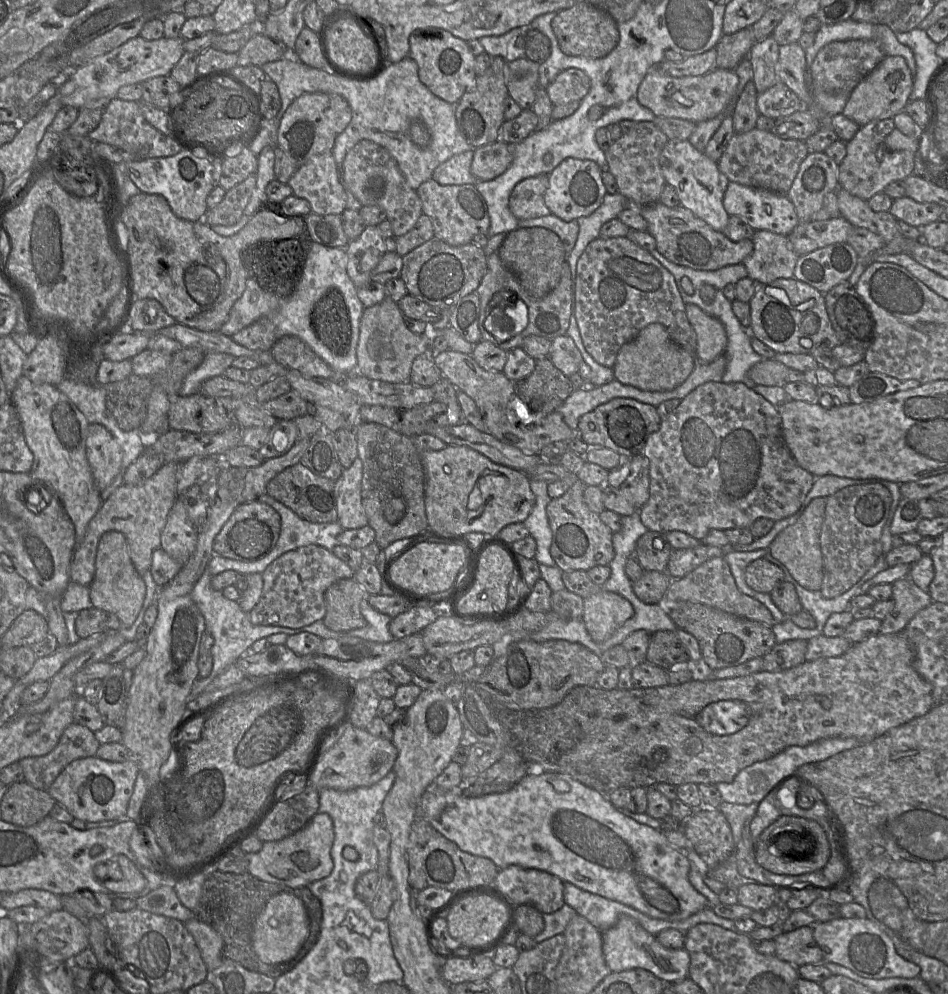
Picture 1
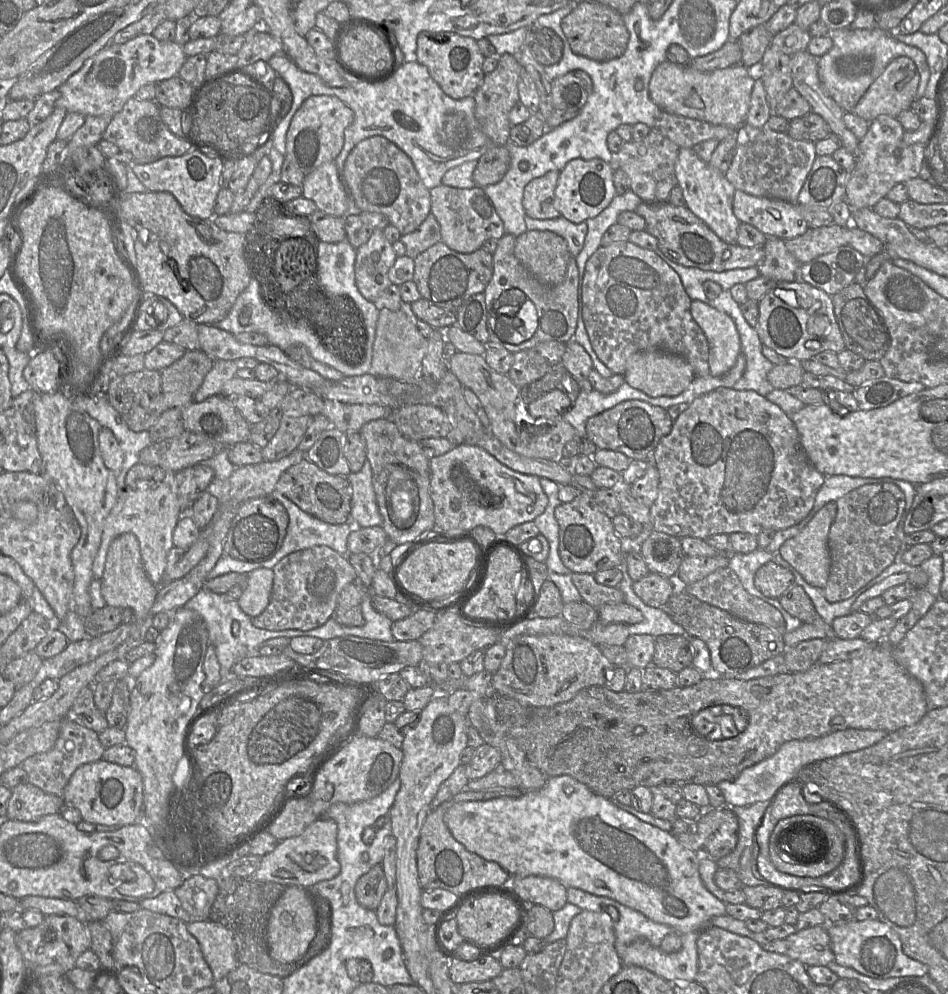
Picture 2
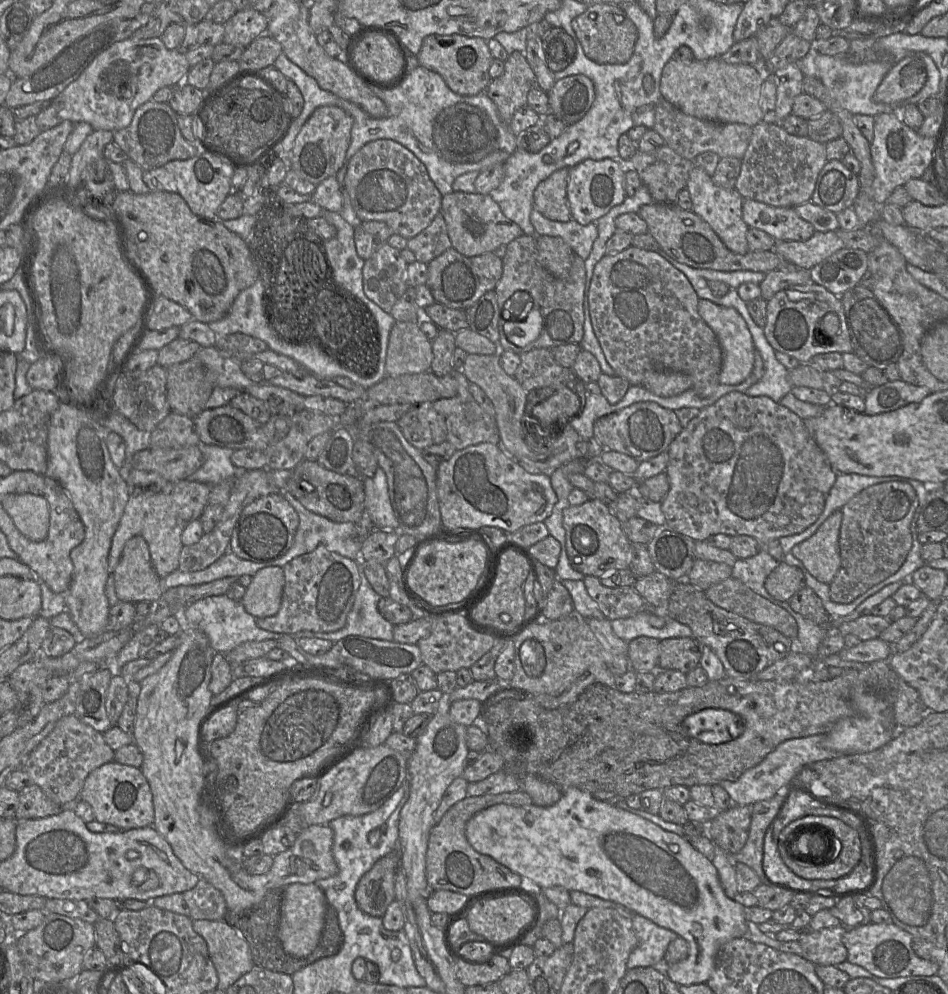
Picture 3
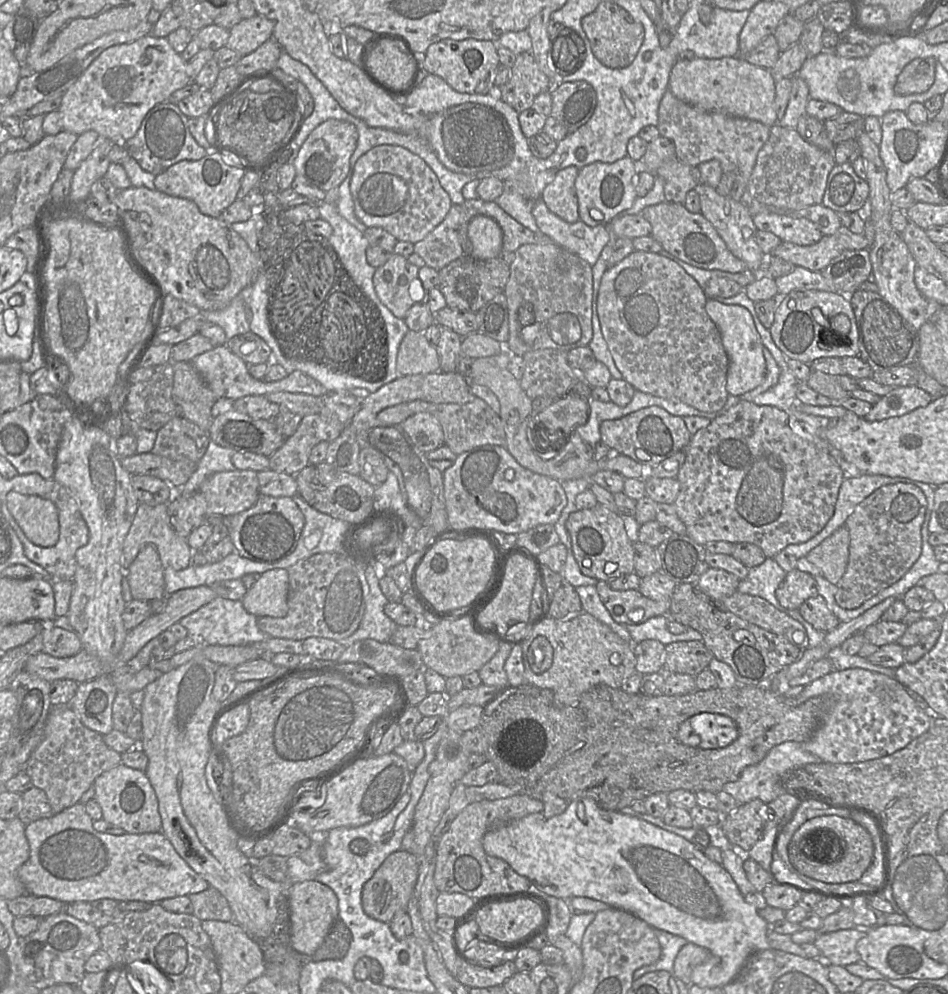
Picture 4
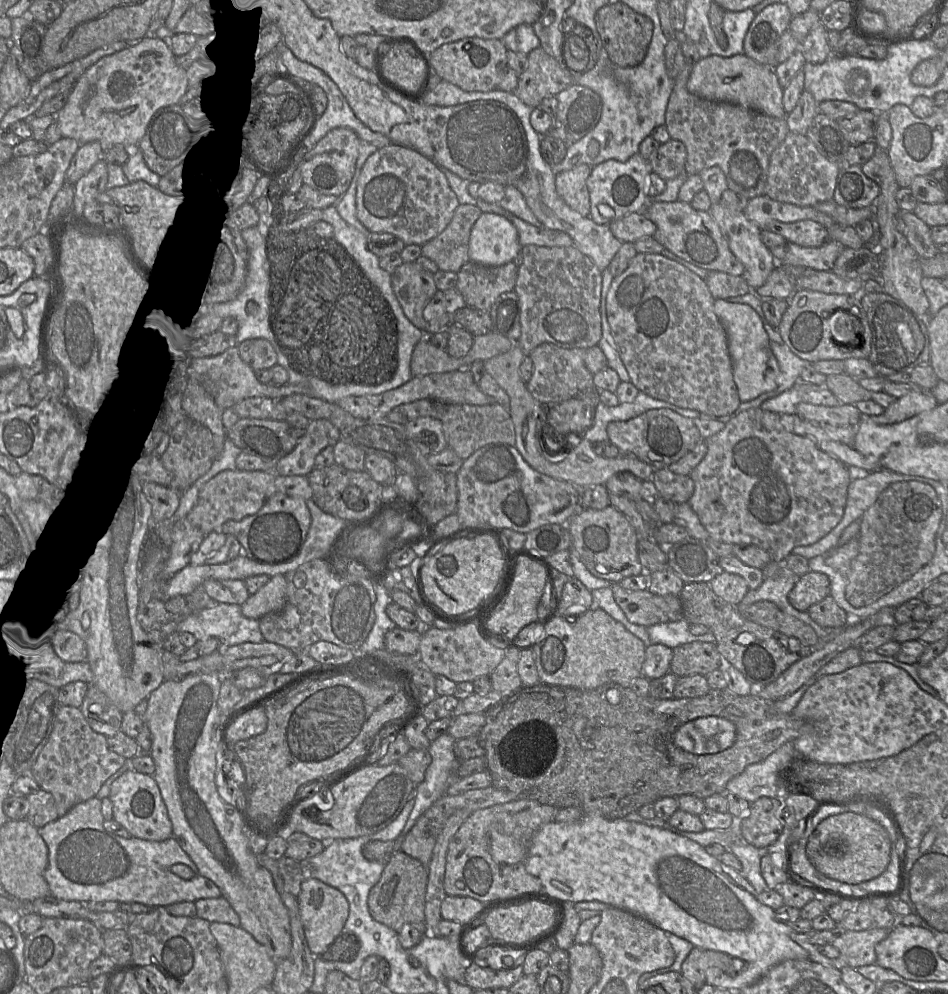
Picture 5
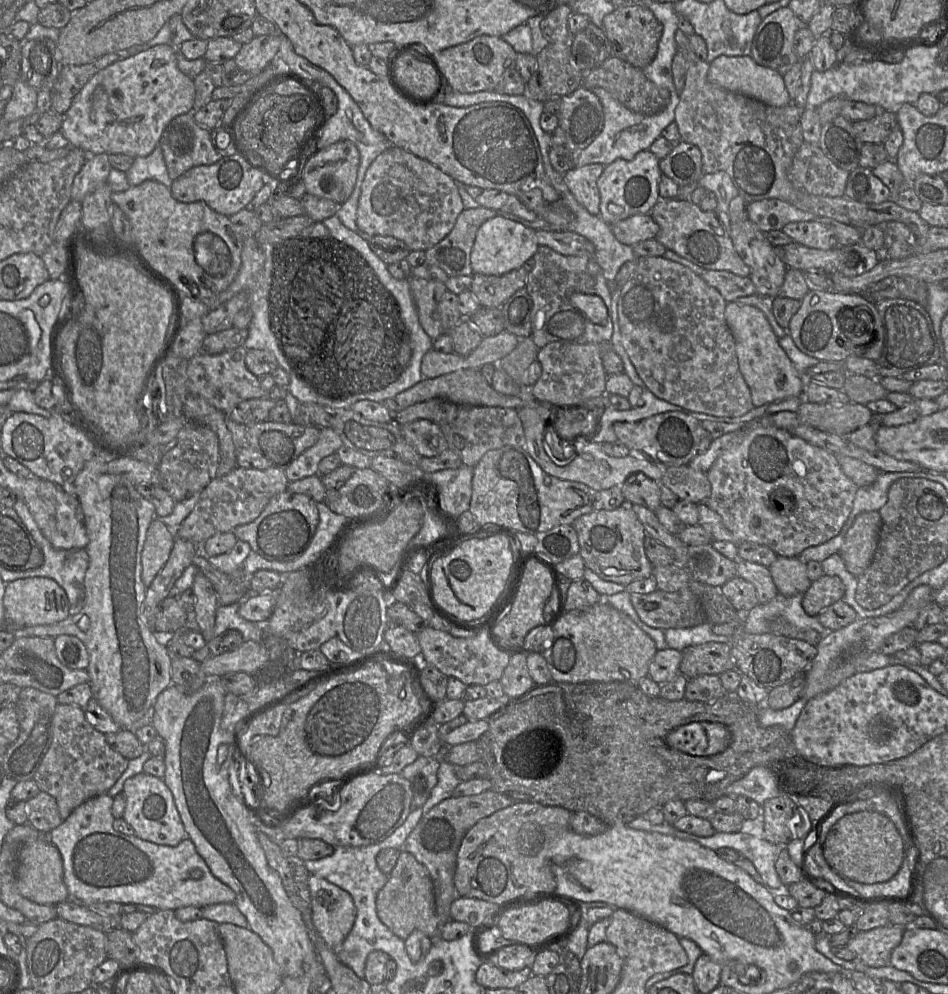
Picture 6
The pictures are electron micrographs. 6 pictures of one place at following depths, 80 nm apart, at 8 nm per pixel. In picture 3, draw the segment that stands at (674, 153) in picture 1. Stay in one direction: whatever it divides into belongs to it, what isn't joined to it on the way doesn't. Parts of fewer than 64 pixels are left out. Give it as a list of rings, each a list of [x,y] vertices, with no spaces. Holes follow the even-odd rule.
[[[695,166],[689,175],[686,189],[692,200],[692,211],[706,221],[718,235],[725,246],[736,254],[746,254],[750,251],[747,242],[749,226],[742,217],[743,197],[736,189],[724,189],[717,186],[712,177],[702,168]]]

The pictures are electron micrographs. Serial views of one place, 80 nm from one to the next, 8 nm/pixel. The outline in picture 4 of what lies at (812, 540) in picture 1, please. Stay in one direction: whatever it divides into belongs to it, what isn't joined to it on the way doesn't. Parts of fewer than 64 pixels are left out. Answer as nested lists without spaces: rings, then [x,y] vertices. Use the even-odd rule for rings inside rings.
[[[841,526],[814,547],[806,558],[820,570],[826,580],[837,585],[847,568],[849,544],[849,531]]]

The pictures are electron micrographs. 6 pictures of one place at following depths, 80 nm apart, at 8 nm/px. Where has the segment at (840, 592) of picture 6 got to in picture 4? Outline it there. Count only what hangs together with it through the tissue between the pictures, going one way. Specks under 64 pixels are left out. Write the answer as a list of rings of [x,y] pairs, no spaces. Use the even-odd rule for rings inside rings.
[[[795,568],[787,572],[775,594],[782,606],[798,610],[808,598],[818,595],[817,583],[814,576]]]

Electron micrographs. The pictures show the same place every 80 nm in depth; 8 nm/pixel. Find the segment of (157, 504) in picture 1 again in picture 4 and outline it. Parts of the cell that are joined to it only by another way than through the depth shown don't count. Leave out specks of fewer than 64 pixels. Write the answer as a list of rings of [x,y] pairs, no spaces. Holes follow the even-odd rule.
[[[143,503],[139,504],[123,543],[122,566],[127,569],[142,547],[147,544],[152,544],[156,547],[164,569],[172,568],[174,570],[182,570],[191,564],[191,555],[193,551],[188,546],[186,540],[178,536],[170,525],[168,504],[158,504],[156,506],[149,506]]]

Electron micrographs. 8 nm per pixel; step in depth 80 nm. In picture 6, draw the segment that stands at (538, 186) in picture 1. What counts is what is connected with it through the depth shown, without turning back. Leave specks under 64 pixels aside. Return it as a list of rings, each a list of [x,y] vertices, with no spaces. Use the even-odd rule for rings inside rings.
[[[588,164],[576,167],[563,175],[563,181],[576,201],[592,215],[599,214],[600,194],[597,180],[604,168],[602,164]]]

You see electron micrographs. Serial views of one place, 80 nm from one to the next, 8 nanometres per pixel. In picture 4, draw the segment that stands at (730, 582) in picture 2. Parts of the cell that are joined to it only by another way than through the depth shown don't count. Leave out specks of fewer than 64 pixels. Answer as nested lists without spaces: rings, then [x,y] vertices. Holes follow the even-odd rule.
[[[736,591],[717,602],[740,618],[785,637],[801,649],[808,648],[808,635],[804,626],[764,598]]]

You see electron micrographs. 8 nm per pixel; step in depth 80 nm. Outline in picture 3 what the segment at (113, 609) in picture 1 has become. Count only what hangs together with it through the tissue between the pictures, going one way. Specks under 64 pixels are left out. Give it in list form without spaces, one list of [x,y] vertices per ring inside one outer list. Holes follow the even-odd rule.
[[[140,536],[125,543],[111,576],[116,596],[121,602],[155,601],[164,592],[162,579],[152,566],[148,544]]]

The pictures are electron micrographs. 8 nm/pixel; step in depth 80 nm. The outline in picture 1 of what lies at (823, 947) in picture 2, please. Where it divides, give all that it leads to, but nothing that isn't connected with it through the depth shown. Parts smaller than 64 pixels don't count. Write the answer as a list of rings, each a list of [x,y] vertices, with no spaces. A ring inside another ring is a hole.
[[[813,926],[783,932],[774,939],[775,956],[796,967],[807,964],[825,964],[824,954],[813,937]]]

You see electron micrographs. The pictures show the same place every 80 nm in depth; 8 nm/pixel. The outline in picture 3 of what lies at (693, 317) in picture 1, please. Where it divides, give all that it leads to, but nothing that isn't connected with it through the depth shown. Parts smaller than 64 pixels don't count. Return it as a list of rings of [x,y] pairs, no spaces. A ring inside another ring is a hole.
[[[699,299],[698,312],[717,336],[723,352],[720,384],[734,385],[743,382],[752,372],[755,353],[752,335],[740,313],[732,307],[723,307],[706,299]]]

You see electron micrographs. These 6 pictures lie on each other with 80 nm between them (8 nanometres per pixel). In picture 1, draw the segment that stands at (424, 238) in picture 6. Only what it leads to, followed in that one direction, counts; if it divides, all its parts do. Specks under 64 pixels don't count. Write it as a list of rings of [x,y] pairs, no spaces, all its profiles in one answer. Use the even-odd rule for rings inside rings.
[[[370,140],[357,142],[347,152],[342,170],[348,188],[362,206],[378,206],[385,211],[395,238],[414,228],[423,214],[421,199],[416,190],[409,186],[397,162],[385,148]]]

